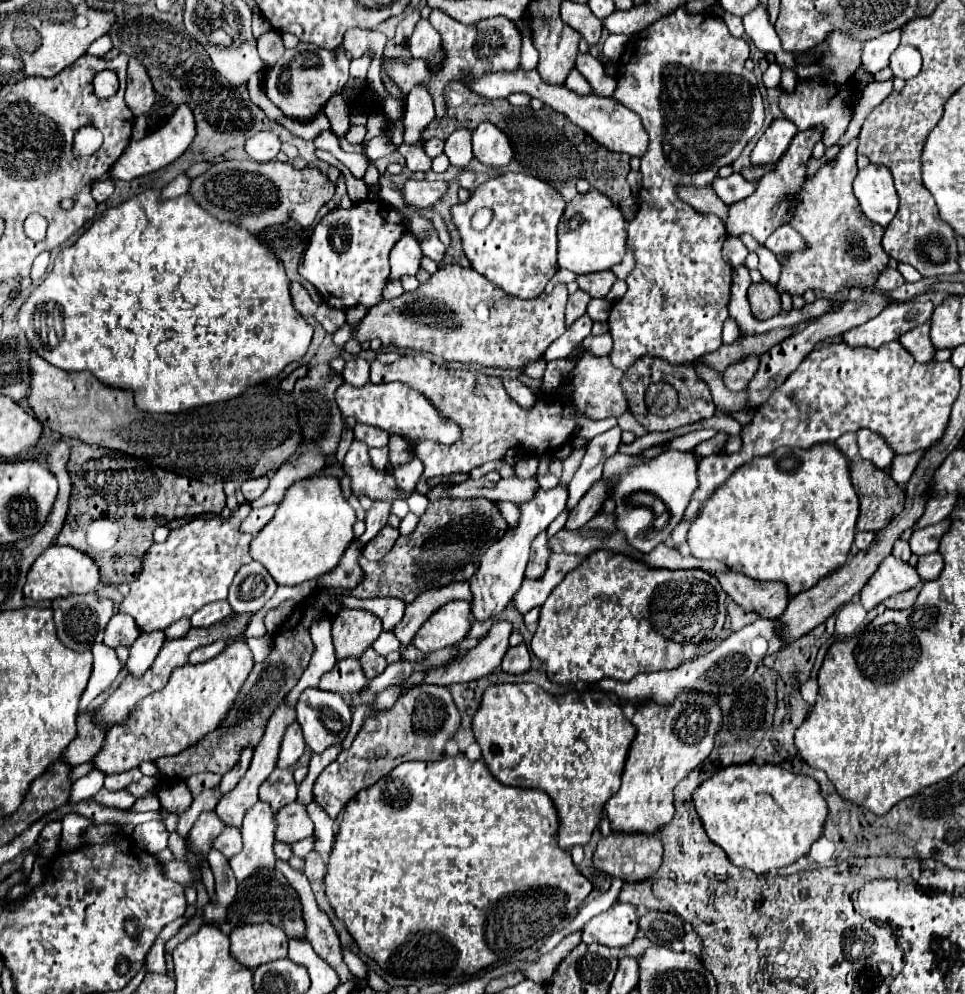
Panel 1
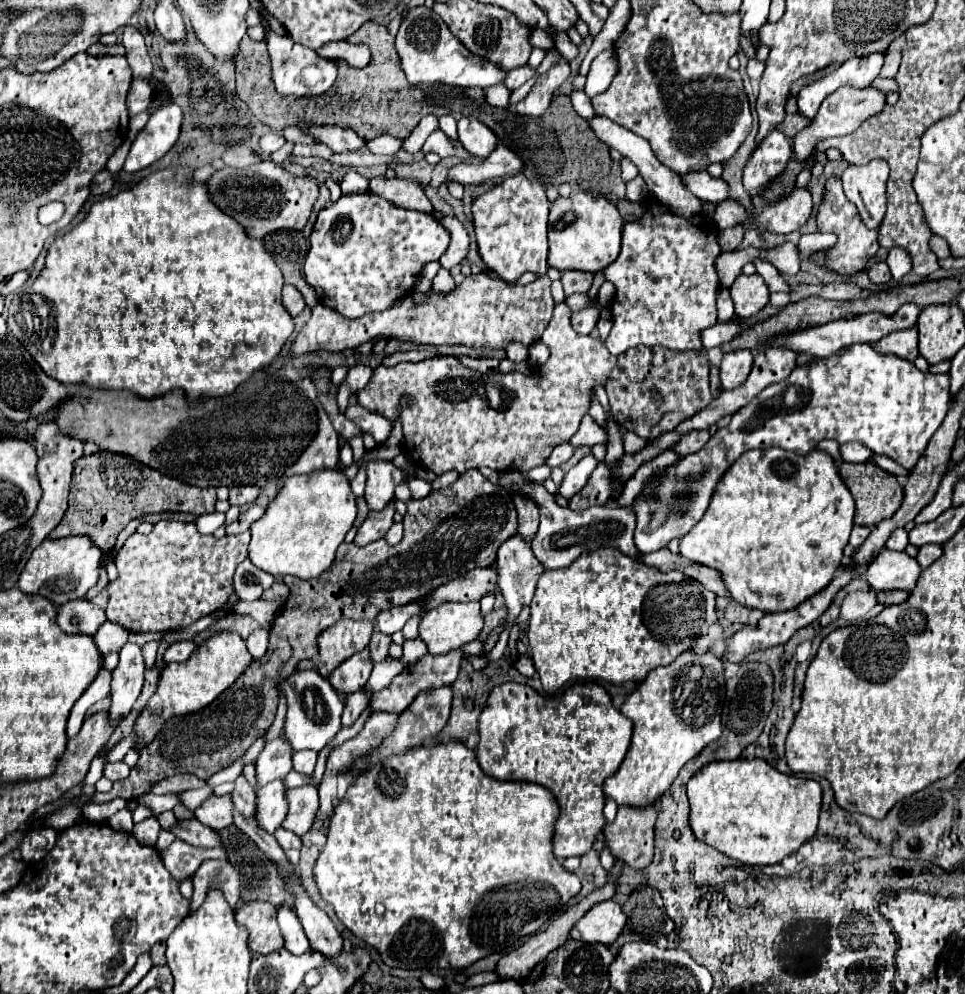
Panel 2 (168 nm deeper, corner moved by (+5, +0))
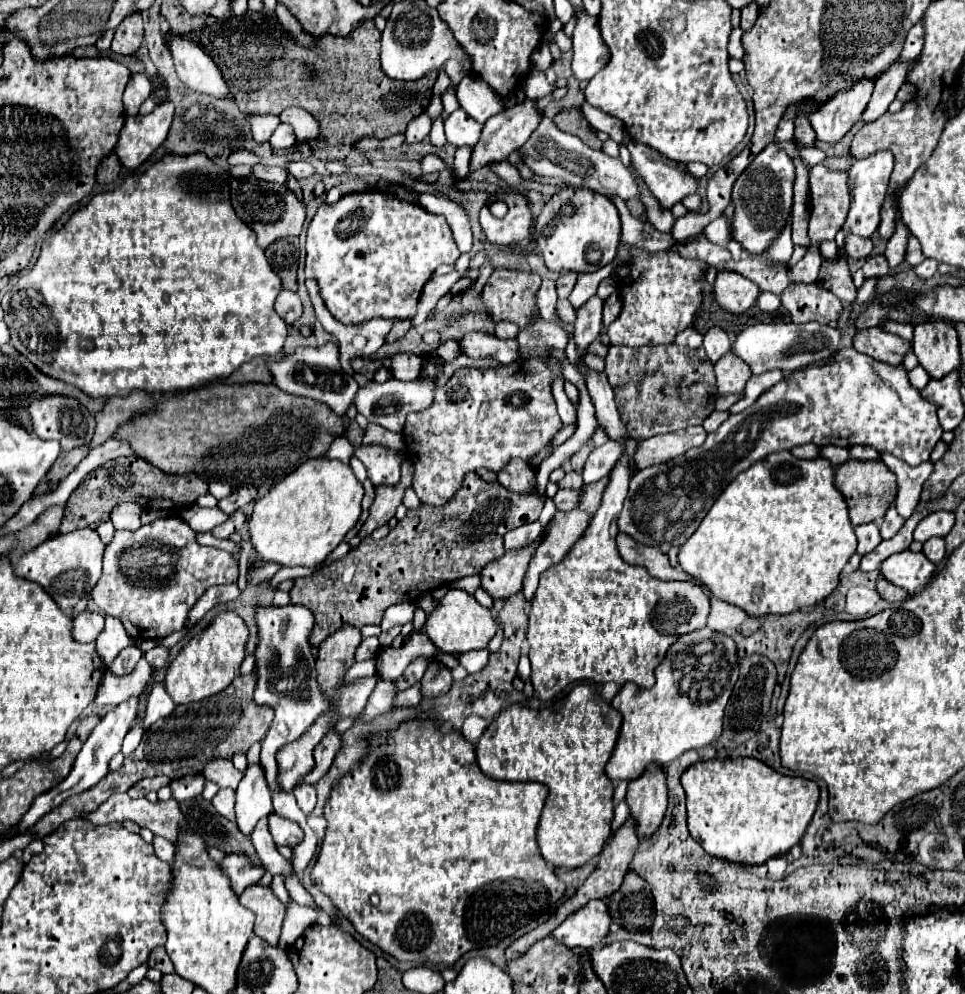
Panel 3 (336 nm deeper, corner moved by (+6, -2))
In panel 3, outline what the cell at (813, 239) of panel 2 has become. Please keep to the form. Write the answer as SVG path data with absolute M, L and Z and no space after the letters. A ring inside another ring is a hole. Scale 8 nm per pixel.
M878 151L866 159L858 159L852 169L848 171L850 175L850 191L852 191L852 205L850 205L850 213L846 223L842 225L842 229L838 231L835 242L838 247L844 247L844 239L848 235L858 235L858 237L870 237L880 223L880 207L884 203L886 191L888 191L888 183L890 183L890 173L894 167L894 155L890 151Z

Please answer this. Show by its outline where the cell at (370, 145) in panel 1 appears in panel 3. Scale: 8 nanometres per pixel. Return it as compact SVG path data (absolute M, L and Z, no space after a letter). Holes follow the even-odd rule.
M422 113L418 119L412 119L408 123L408 127L406 127L406 141L410 141L410 143L422 141L424 137L428 137L430 125L432 125L432 121L430 121L430 117L426 113Z

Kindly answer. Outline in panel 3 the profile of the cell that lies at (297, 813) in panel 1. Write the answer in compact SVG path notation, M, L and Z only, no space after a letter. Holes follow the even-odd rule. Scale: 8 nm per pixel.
M300 785L294 789L294 795L296 795L296 801L298 801L298 807L310 815L316 807L316 789L314 785Z

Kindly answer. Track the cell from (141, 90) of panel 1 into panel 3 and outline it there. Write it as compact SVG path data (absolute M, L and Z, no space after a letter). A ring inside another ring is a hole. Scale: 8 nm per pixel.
M136 11L132 15L128 15L114 33L114 41L112 41L112 51L120 53L120 55L134 55L142 43L144 37L144 27L142 27L142 15Z

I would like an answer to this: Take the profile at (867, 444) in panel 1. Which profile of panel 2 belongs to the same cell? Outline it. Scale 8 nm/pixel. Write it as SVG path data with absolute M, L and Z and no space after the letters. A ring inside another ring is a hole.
M847 443L847 445L841 445L841 457L845 461L851 461L851 463L867 463L873 459L875 453L871 453L871 449L867 445L861 445L861 443Z

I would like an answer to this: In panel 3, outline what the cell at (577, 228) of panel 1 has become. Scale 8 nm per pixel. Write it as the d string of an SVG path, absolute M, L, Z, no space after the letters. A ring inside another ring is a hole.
M564 187L546 199L534 223L536 247L550 271L590 273L612 263L620 243L620 217L610 199L590 189Z

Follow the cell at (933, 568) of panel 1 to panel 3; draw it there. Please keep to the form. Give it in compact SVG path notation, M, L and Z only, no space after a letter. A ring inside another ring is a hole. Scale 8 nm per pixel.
M932 537L932 539L928 539L926 543L924 543L924 549L922 549L926 555L928 555L928 559L932 561L932 563L940 563L942 559L944 559L944 543L942 543L942 537Z

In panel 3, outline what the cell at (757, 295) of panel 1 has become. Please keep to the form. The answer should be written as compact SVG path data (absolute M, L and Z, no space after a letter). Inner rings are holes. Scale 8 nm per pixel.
M718 269L714 281L714 299L722 309L740 315L754 305L758 293L760 289L756 283L744 279L734 271Z

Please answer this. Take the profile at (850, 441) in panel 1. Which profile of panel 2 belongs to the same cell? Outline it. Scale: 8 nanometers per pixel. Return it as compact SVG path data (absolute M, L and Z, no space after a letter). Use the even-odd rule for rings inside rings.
M821 441L817 447L819 447L819 449L823 449L823 451L827 451L827 453L837 461L837 465L841 465L841 463L843 463L841 453L839 453L839 443L837 443L837 441Z

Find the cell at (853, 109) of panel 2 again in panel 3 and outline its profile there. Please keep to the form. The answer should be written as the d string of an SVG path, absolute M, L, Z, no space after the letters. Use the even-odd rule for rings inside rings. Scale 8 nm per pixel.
M896 61L890 69L886 69L876 79L872 99L862 115L864 121L876 121L880 115L884 115L888 111L888 105L896 99L898 89L908 81L912 67L914 67L914 61Z

